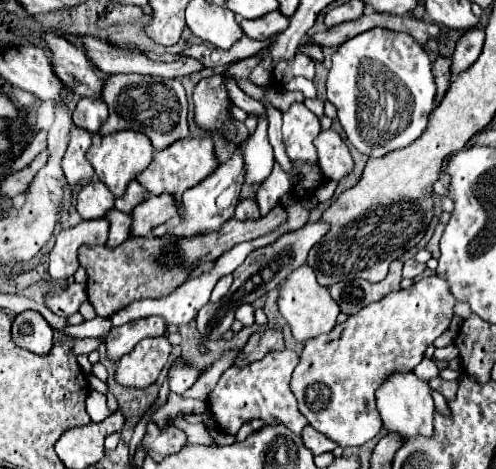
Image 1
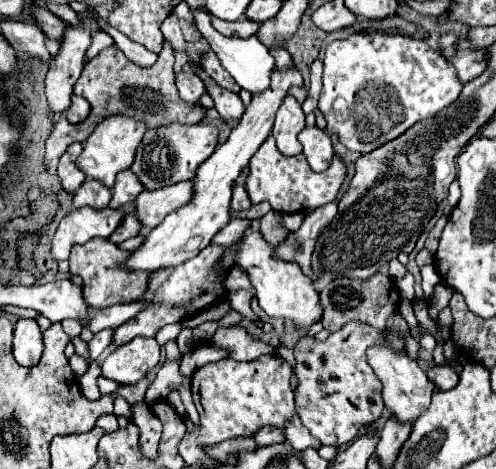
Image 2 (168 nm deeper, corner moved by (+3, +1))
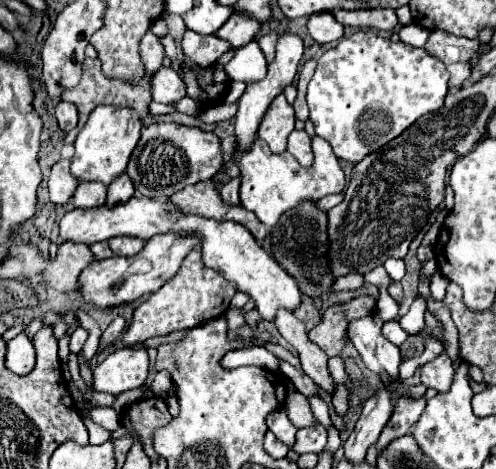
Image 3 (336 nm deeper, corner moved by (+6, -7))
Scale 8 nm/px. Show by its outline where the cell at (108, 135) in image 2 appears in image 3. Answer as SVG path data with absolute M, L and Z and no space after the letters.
M96 106L92 110L92 116L80 130L74 142L74 156L70 160L70 172L78 180L96 180L108 186L116 176L126 172L126 164L130 160L130 154L140 140L140 128L142 118L132 108L122 106Z

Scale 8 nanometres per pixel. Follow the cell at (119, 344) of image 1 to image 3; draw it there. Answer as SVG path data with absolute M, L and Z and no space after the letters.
M192 250L182 260L180 270L160 290L150 294L150 298L144 304L140 304L134 310L132 324L126 328L126 332L122 336L122 344L134 346L134 344L144 342L148 338L166 336L176 330L188 330L204 320L224 316L234 294L236 294L236 284L224 280L224 276L220 276L218 272L204 268L200 264L200 252Z

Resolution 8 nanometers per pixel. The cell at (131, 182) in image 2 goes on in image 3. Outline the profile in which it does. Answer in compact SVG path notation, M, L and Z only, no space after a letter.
M120 174L110 186L108 186L108 200L106 204L120 204L124 200L130 200L134 196L134 186L128 174Z

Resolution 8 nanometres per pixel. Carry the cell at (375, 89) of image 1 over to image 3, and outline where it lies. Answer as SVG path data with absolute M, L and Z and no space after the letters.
M358 30L352 36L342 38L334 48L326 50L318 58L316 72L308 84L306 100L316 136L324 138L340 160L356 164L366 154L400 136L420 116L438 110L444 104L446 92L448 92L448 70L438 58L430 56L424 48L392 42L370 30L366 32Z

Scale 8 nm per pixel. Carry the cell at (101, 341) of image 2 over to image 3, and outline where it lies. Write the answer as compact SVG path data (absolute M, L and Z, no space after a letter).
M116 318L102 334L102 340L100 340L100 348L108 346L110 342L114 342L116 338L120 338L120 334L124 332L124 326L126 326L126 320L124 318Z

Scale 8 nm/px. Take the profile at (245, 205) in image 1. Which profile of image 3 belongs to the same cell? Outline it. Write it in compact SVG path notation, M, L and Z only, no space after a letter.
M230 178L226 184L220 186L222 200L224 200L226 204L238 206L238 204L240 204L240 200L238 200L238 188L240 188L240 178Z

